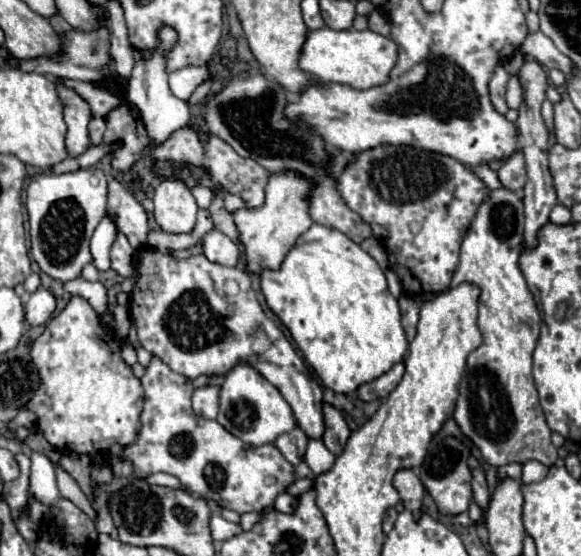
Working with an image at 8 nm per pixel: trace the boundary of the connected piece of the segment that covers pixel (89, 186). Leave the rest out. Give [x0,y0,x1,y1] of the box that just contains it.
[26,167,108,281]

